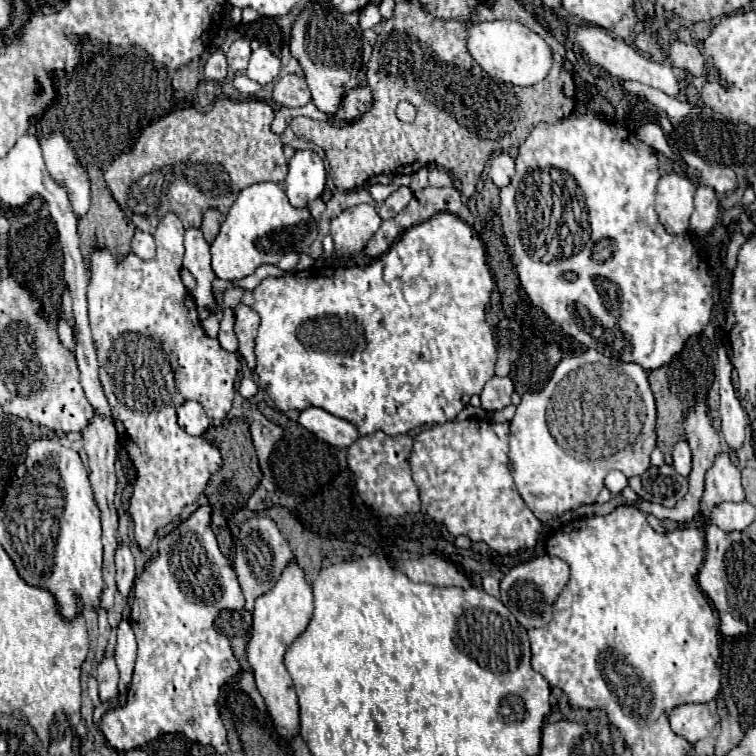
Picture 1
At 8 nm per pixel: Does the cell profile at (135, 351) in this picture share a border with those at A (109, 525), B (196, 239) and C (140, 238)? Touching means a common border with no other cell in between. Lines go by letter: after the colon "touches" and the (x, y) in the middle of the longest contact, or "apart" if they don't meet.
A: touches (115, 429)
B: touches (183, 247)
C: touches (154, 253)

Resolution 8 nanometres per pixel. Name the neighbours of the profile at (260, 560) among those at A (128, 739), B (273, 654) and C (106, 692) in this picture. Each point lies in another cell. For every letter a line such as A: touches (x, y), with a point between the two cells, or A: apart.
A: touches (238, 583)
B: touches (273, 584)
C: apart

